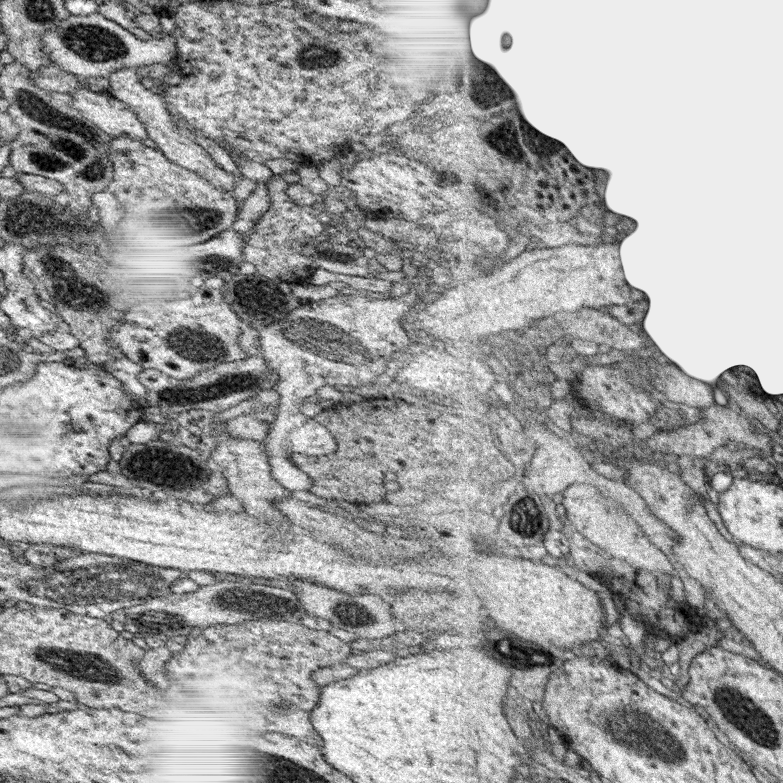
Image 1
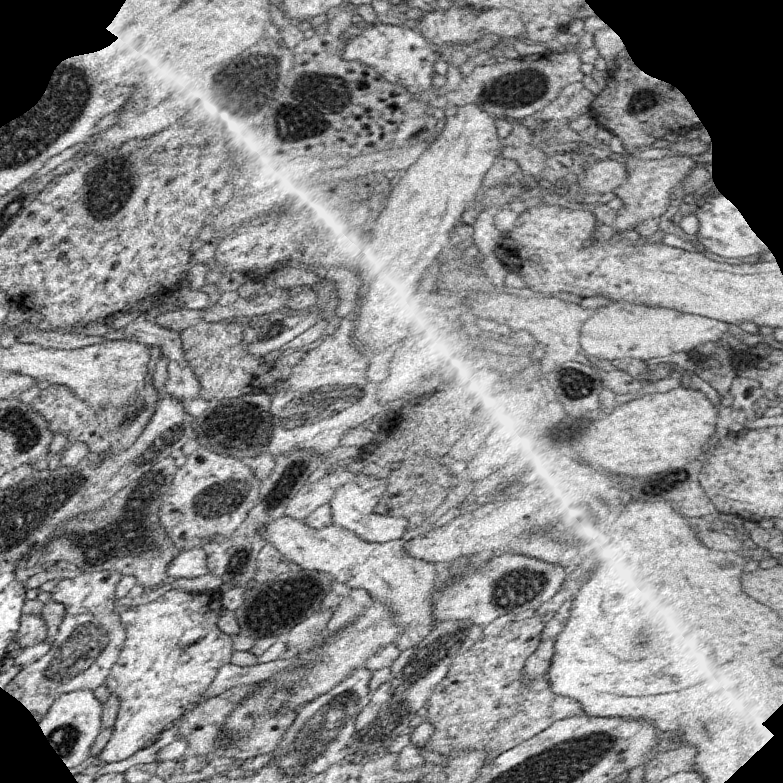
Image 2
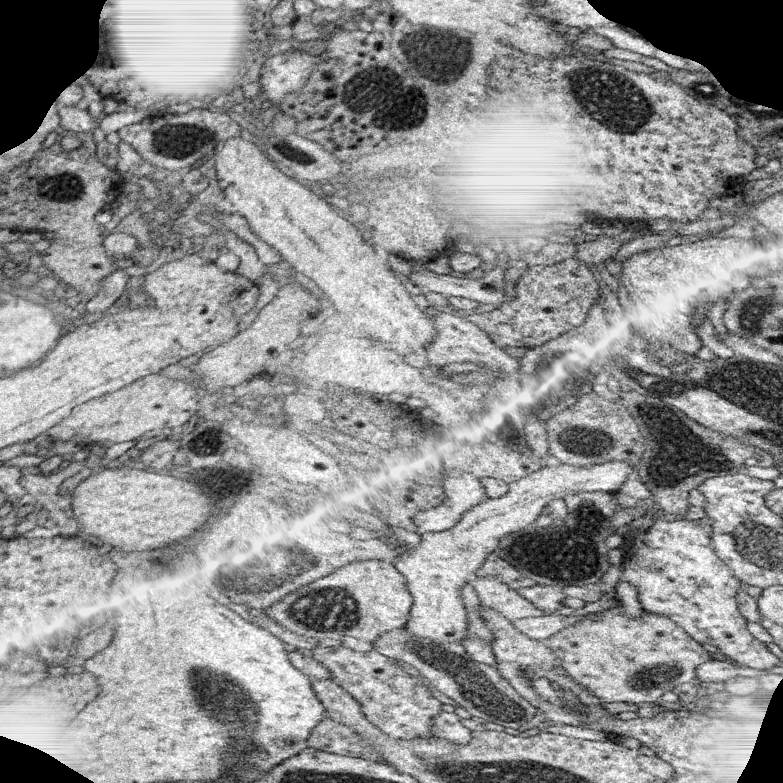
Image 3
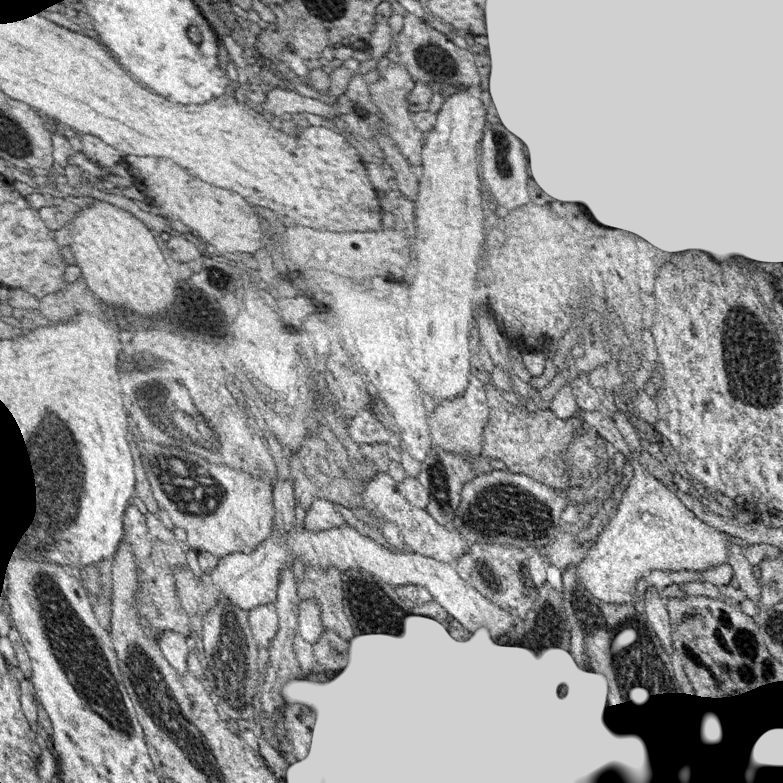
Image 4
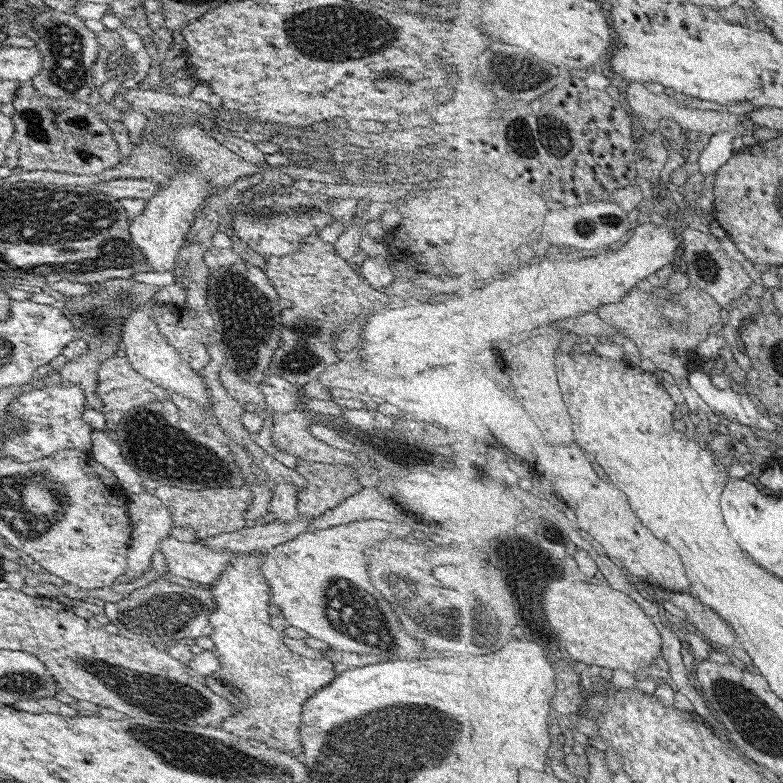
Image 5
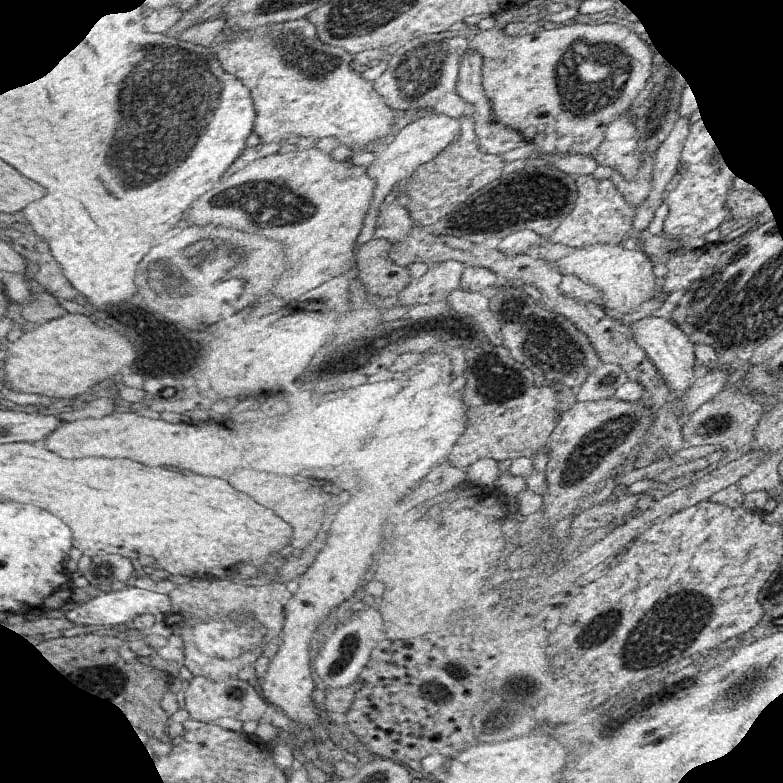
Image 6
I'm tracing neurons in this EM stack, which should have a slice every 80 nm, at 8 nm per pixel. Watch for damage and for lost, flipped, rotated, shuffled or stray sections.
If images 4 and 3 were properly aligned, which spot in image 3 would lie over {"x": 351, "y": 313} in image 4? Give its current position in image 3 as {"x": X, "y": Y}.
{"x": 311, "y": 368}

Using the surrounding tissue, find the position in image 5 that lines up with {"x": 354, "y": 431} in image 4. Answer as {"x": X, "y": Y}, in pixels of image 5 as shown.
{"x": 362, "y": 437}

